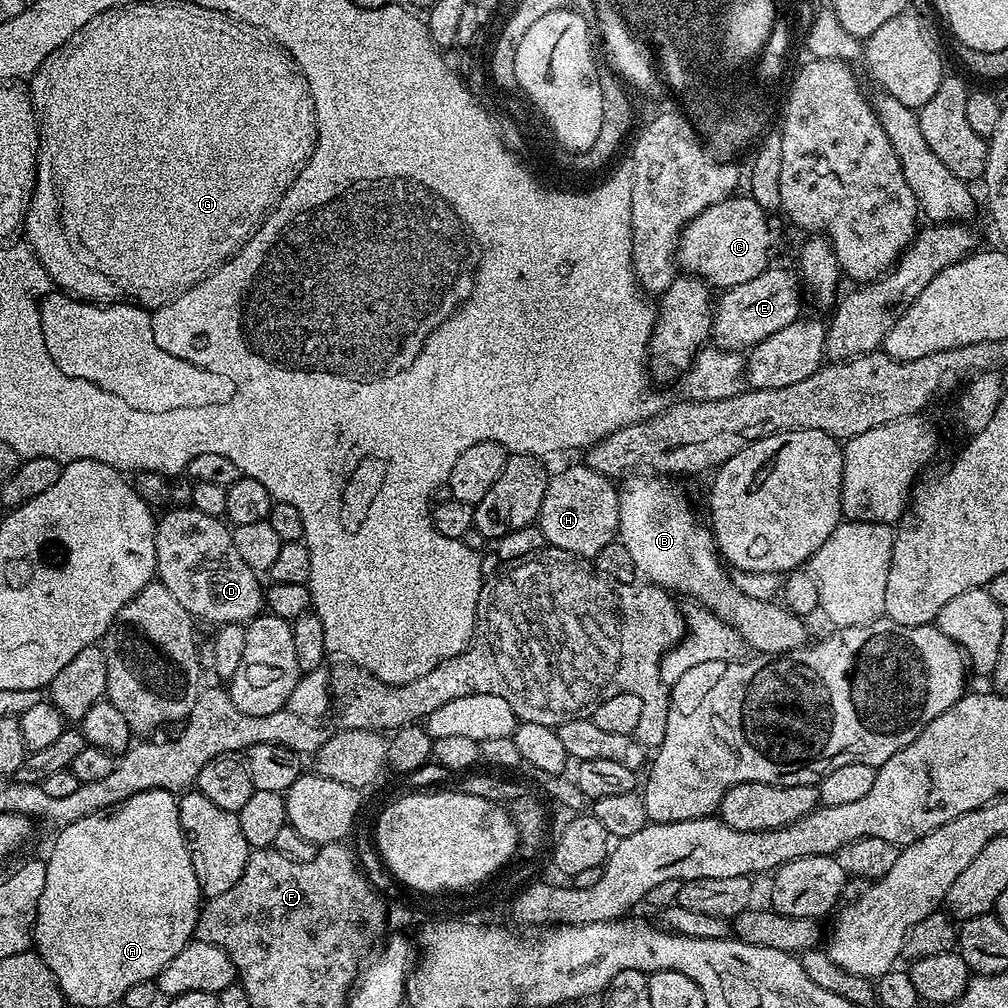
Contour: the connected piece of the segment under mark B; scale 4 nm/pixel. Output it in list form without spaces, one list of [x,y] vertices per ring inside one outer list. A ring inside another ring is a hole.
[[[633,474],[619,485],[618,542],[634,558],[637,573],[647,583],[658,584],[676,594],[681,592],[699,607],[713,612],[740,635],[747,647],[749,644],[753,648],[753,653],[773,657],[805,647],[810,640],[804,625],[807,623],[783,603],[748,596],[735,579],[728,577],[729,569],[716,546],[711,527],[696,521],[696,512],[688,505],[687,498],[676,492],[668,480],[671,479],[656,474]]]

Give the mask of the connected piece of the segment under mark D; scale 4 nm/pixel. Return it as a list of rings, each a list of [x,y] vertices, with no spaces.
[[[191,506],[169,507],[156,521],[154,550],[155,579],[166,586],[197,621],[205,620],[215,626],[247,625],[265,611],[261,577],[242,562],[234,547],[232,528],[221,517],[202,514],[202,510]]]

